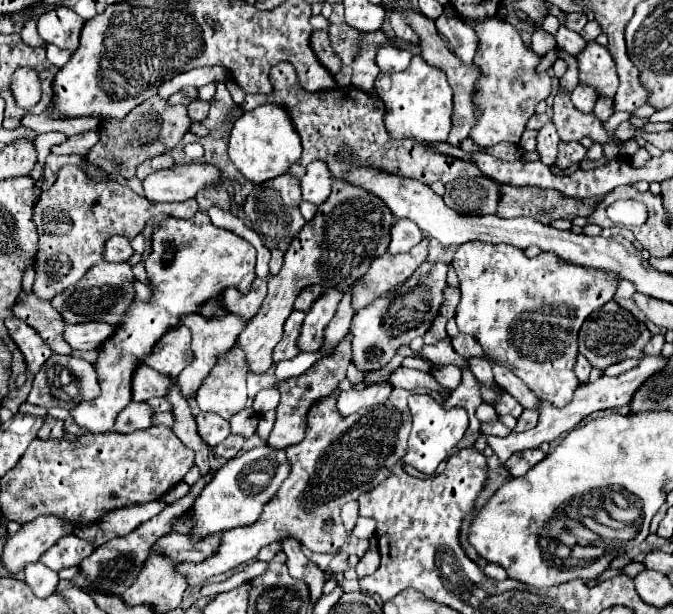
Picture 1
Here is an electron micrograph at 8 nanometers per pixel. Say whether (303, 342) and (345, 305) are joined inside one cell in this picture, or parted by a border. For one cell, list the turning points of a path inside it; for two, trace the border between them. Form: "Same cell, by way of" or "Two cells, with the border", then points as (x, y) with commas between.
Two cells, with the border (321, 350), (324, 346), (325, 330), (334, 318), (343, 294)

